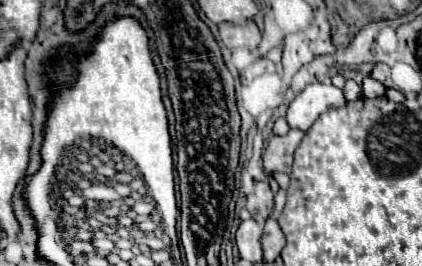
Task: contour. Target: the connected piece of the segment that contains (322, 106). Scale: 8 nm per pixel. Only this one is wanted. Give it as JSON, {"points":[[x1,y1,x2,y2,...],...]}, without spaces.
{"points":[[313,83,307,85,289,105,287,123,291,129,307,131,321,113,331,107,343,107,347,101,343,91,331,83]]}

